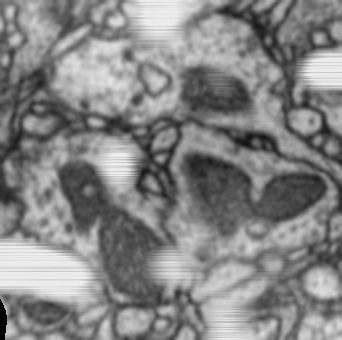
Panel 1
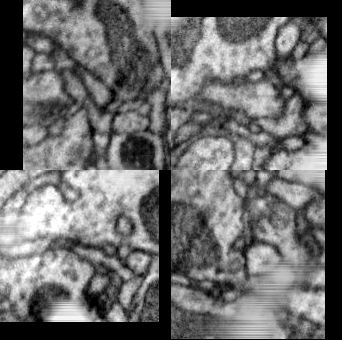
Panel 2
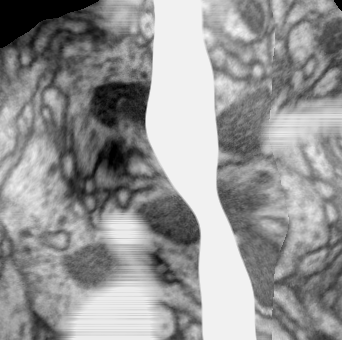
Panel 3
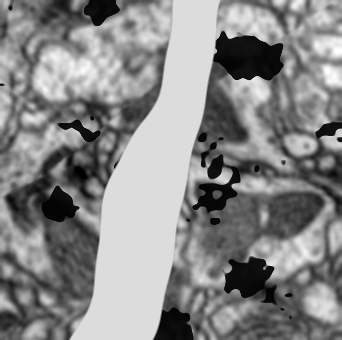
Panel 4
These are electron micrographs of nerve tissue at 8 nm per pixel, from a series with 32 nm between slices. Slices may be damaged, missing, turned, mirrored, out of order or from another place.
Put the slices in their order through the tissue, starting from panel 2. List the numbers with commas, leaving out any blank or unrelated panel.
2, 4, 3, 1

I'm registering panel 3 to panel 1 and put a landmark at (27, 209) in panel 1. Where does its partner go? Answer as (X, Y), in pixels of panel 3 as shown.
(118, 47)

